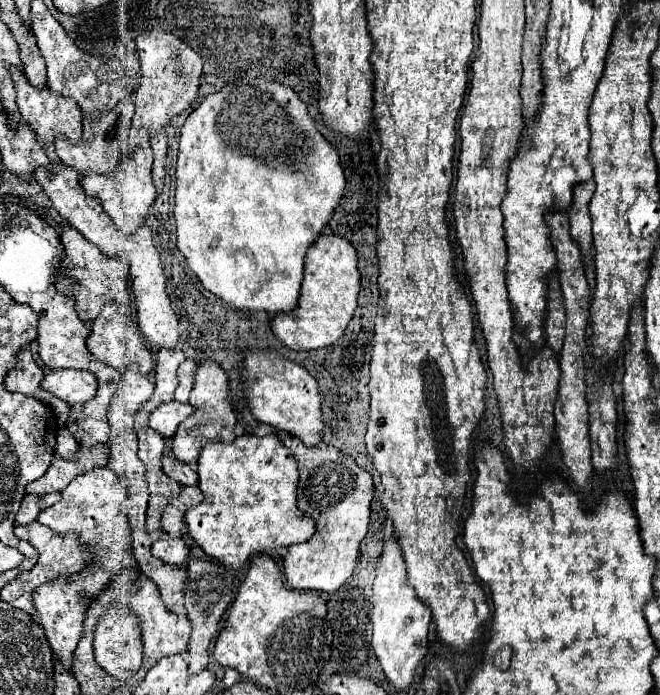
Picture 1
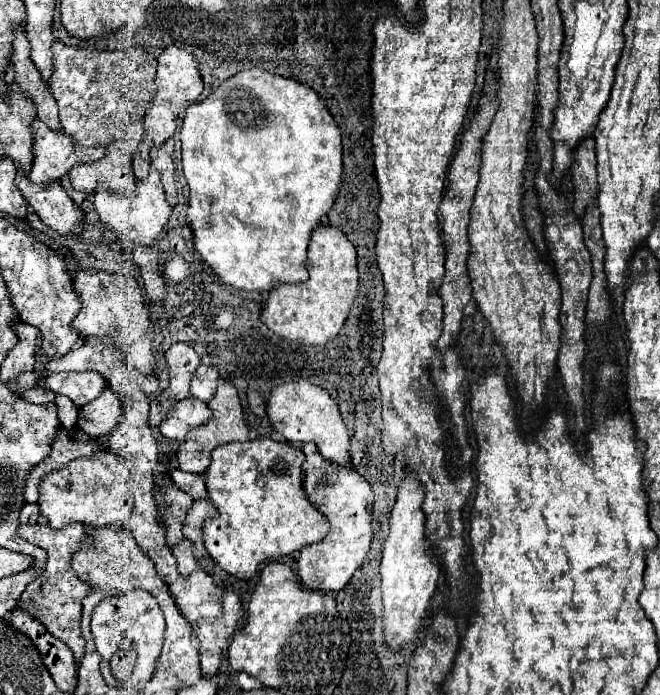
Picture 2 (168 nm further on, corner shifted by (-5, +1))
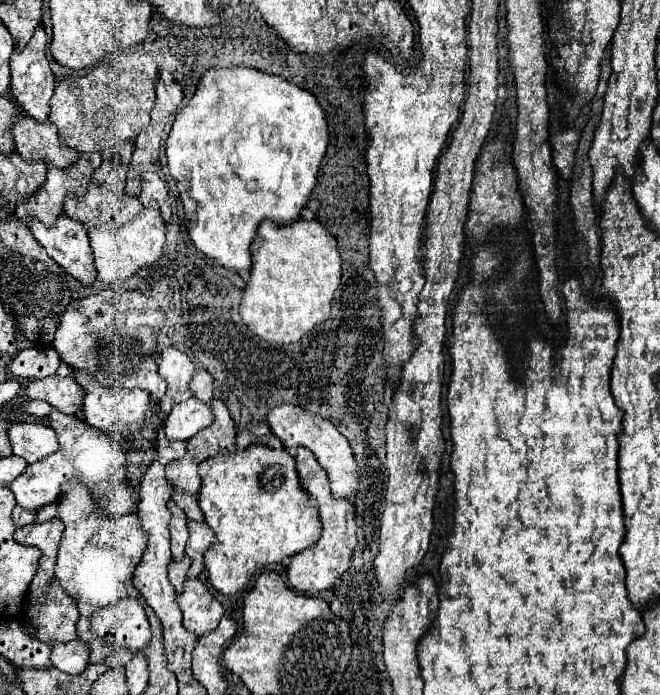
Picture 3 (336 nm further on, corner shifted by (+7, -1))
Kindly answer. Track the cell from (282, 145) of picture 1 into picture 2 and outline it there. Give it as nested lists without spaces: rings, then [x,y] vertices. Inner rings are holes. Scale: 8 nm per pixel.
[[[250,68],[250,70],[238,72],[236,76],[230,76],[228,80],[224,80],[224,84],[220,84],[206,100],[188,106],[180,138],[182,138],[182,170],[190,186],[190,208],[188,208],[186,222],[192,228],[196,250],[206,260],[206,264],[214,270],[214,274],[218,274],[224,284],[230,284],[234,288],[248,290],[248,292],[250,290],[268,292],[276,282],[296,284],[296,282],[306,280],[308,272],[304,268],[304,262],[306,262],[306,246],[308,246],[310,234],[320,224],[322,216],[326,216],[326,212],[332,208],[338,188],[340,188],[340,178],[342,178],[340,128],[334,122],[332,114],[328,112],[324,100],[312,88],[296,80],[288,80],[288,78],[264,72],[262,68]]]

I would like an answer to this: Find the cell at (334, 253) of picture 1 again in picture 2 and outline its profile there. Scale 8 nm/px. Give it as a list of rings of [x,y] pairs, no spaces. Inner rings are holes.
[[[316,226],[312,236],[310,236],[310,244],[308,244],[308,260],[306,260],[306,270],[310,272],[308,280],[302,284],[274,284],[274,288],[268,294],[268,300],[262,308],[262,322],[280,338],[298,342],[298,344],[308,344],[308,346],[318,346],[318,344],[326,344],[328,340],[332,340],[340,330],[342,324],[350,312],[350,306],[356,298],[358,292],[358,270],[356,270],[356,248],[352,246],[352,242],[344,236],[342,230],[334,228],[334,226]]]

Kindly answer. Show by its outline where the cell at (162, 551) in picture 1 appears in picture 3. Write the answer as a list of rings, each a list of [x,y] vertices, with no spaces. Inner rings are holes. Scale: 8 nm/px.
[[[186,556],[178,562],[170,562],[168,564],[168,576],[170,576],[170,582],[174,584],[176,592],[180,594],[180,590],[184,590],[184,580],[186,580],[186,572],[188,572],[188,566],[190,562],[186,562]]]

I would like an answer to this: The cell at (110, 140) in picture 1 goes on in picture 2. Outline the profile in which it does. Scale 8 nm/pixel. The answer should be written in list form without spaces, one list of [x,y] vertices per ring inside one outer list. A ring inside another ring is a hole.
[[[136,122],[134,124],[134,130],[132,134],[128,132],[124,138],[112,142],[106,146],[106,156],[98,162],[92,162],[92,164],[78,164],[72,168],[70,172],[70,184],[74,190],[78,192],[86,192],[86,194],[94,194],[98,190],[108,190],[108,192],[116,192],[116,194],[122,194],[122,196],[132,196],[132,192],[136,192],[136,178],[134,178],[134,172],[132,167],[134,152],[138,150],[138,144],[142,140],[142,122]]]

